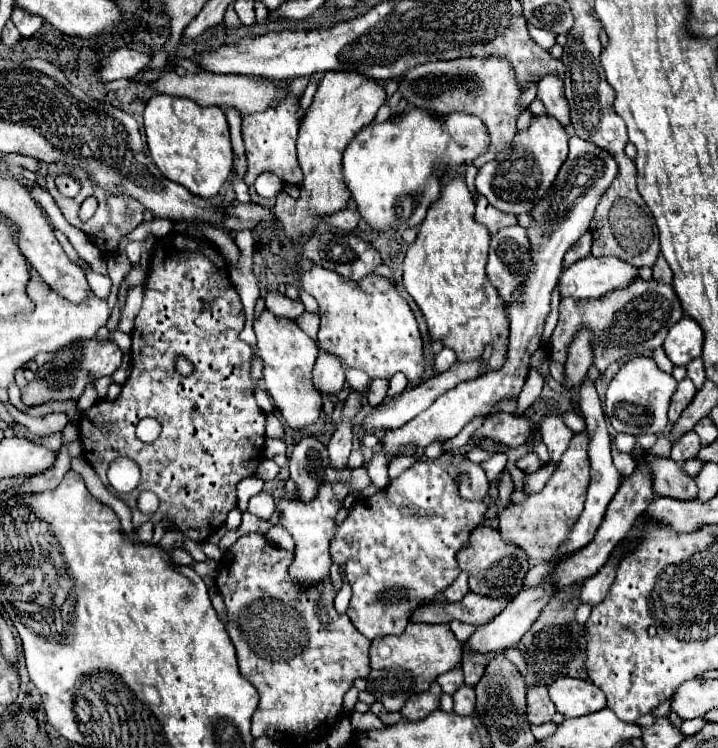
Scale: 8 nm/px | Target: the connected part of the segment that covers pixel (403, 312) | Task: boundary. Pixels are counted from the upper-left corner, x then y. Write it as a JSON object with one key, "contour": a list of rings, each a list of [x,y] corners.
{"contour":[[[314,264],[302,274],[302,288],[318,302],[320,350],[338,356],[346,368],[358,368],[370,378],[390,380],[396,372],[404,372],[408,382],[422,378],[422,336],[408,302],[390,280],[370,274],[360,282],[352,282]]]}

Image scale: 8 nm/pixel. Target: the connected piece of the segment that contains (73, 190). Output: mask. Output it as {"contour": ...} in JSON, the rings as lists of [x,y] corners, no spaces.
{"contour":[[[60,174],[56,176],[56,188],[60,190],[60,194],[64,194],[66,198],[74,198],[80,192],[80,180],[74,178],[72,174]]]}

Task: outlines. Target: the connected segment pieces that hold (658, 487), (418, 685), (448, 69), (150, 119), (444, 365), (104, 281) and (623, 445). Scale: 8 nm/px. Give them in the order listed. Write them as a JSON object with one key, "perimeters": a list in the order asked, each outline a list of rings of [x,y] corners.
{"perimeters":[[[[644,456],[644,462],[654,472],[654,492],[660,496],[676,498],[676,500],[694,500],[698,496],[696,480],[670,458],[660,456]]],[[[408,624],[400,636],[372,640],[372,670],[370,678],[366,680],[368,692],[372,692],[388,712],[398,712],[412,694],[426,692],[440,674],[460,666],[462,652],[462,644],[450,630],[450,624]]],[[[456,58],[456,60],[436,60],[408,70],[400,88],[404,100],[416,108],[430,110],[438,116],[444,116],[454,110],[466,110],[468,114],[478,116],[492,138],[492,148],[498,152],[512,144],[512,136],[516,134],[518,116],[526,110],[520,106],[520,96],[524,88],[516,82],[516,74],[512,64],[506,58]]],[[[154,94],[150,102],[146,104],[144,112],[144,124],[146,124],[146,136],[148,136],[148,148],[154,164],[158,170],[172,182],[182,184],[186,190],[200,198],[212,198],[220,192],[222,184],[232,174],[232,146],[230,146],[230,132],[224,112],[218,106],[202,108],[196,102],[188,98],[176,98],[176,96],[164,96]]],[[[442,348],[442,352],[440,352],[440,354],[436,354],[436,358],[434,358],[432,374],[436,376],[436,374],[446,372],[454,362],[456,362],[456,354],[452,354],[452,350],[450,350],[450,348]]],[[[85,271],[85,274],[93,293],[100,299],[107,300],[111,292],[111,279],[94,271]]],[[[618,434],[614,440],[616,440],[616,448],[620,452],[632,452],[636,448],[636,438],[632,438],[628,434]]]]}

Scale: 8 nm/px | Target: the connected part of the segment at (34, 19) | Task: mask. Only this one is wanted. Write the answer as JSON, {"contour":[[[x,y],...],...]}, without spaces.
{"contour":[[[14,8],[12,10],[12,22],[14,22],[14,26],[18,28],[18,32],[24,36],[24,38],[32,38],[40,28],[42,28],[42,18],[40,16],[36,16],[36,14],[28,14],[28,12],[24,12],[22,8]]]}

